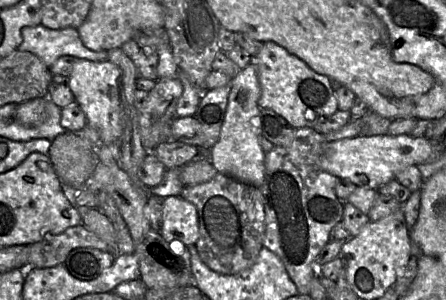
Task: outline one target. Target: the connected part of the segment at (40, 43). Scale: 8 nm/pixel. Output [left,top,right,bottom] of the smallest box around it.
[19,25,108,69]

